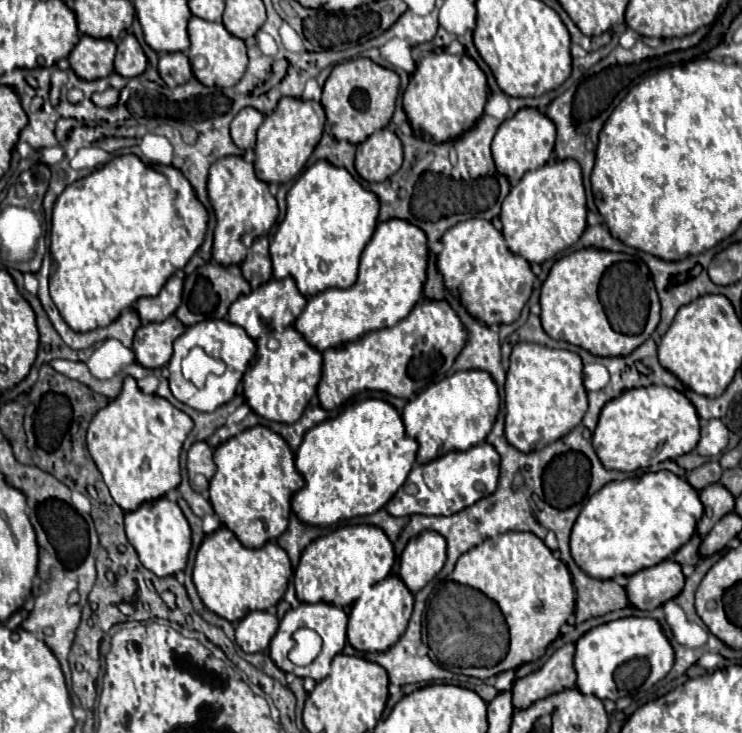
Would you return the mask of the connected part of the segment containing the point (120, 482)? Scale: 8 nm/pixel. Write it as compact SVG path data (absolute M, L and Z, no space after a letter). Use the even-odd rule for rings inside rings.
M131 376L125 378L119 398L93 416L87 430L89 454L103 474L113 500L125 512L133 512L147 500L163 498L179 486L179 452L191 428L193 420L185 412L161 396L143 394Z

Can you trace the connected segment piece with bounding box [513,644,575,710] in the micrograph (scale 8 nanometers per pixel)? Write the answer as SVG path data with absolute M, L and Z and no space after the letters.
M565 644L537 672L519 678L513 686L513 706L523 710L529 708L535 700L543 700L567 688L575 688L573 654L575 644Z

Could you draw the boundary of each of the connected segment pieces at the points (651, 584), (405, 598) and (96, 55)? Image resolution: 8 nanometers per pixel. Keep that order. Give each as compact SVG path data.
M663 560L657 566L639 570L629 576L627 598L637 610L653 610L675 598L685 584L681 566L673 560Z
M389 576L383 582L375 584L369 590L369 594L361 594L353 602L349 612L347 640L359 652L385 652L405 632L411 612L413 612L413 594L397 576Z
M81 36L79 44L71 50L67 60L81 80L97 80L113 72L113 56L113 40L95 40L91 36Z

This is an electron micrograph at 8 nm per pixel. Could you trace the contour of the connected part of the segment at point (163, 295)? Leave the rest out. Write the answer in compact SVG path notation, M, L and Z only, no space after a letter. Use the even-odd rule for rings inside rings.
M171 276L157 296L141 298L137 302L137 312L139 312L141 320L143 322L165 320L181 304L181 294L183 294L183 280L179 280L177 276Z

